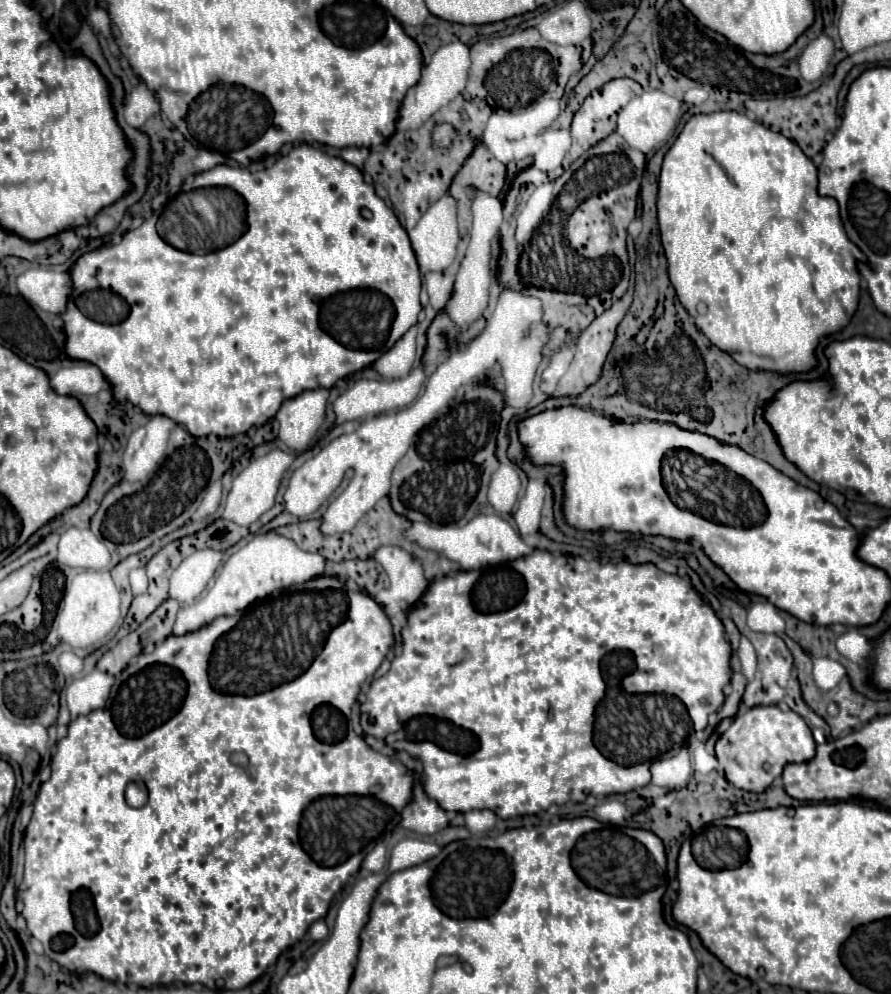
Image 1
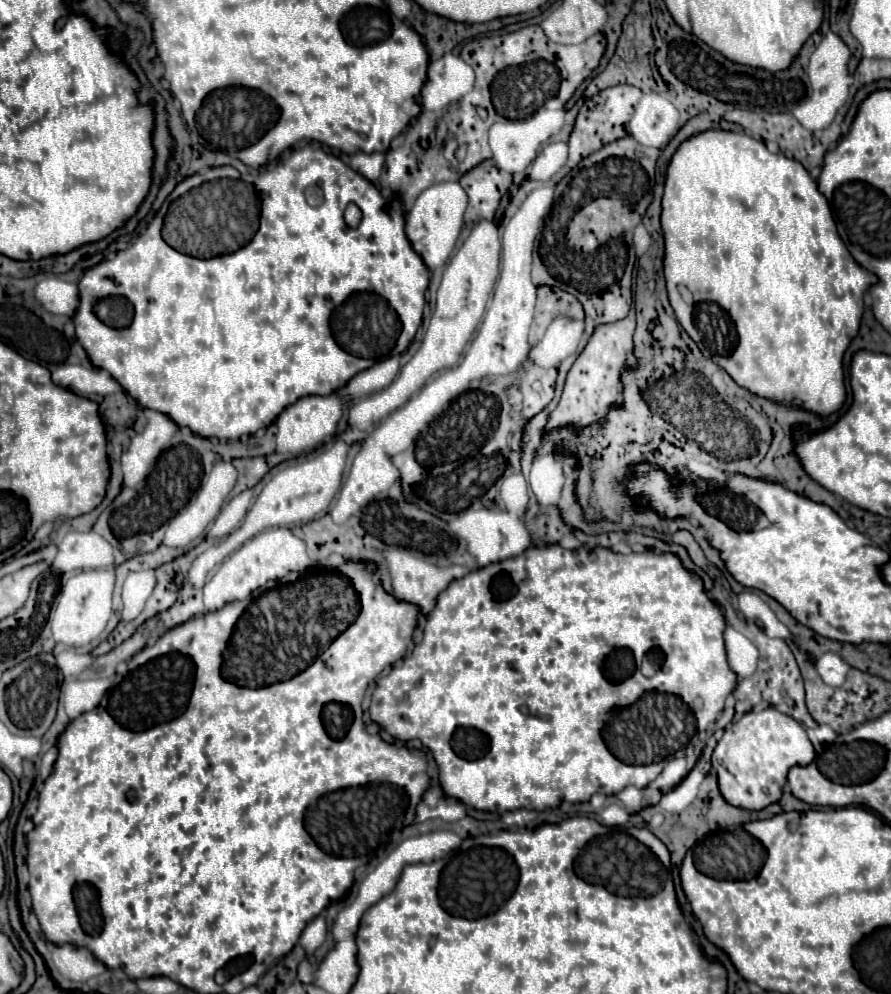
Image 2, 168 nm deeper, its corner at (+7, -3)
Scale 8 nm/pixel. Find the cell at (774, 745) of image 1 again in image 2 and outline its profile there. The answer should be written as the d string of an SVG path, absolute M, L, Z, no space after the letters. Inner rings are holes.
M756 709L756 711L748 711L740 721L730 723L726 727L724 737L718 741L712 753L712 767L718 773L720 793L730 805L750 809L750 811L760 811L766 805L776 803L780 799L788 769L794 765L808 765L812 759L814 759L814 747L806 735L806 729L798 721L774 709Z

